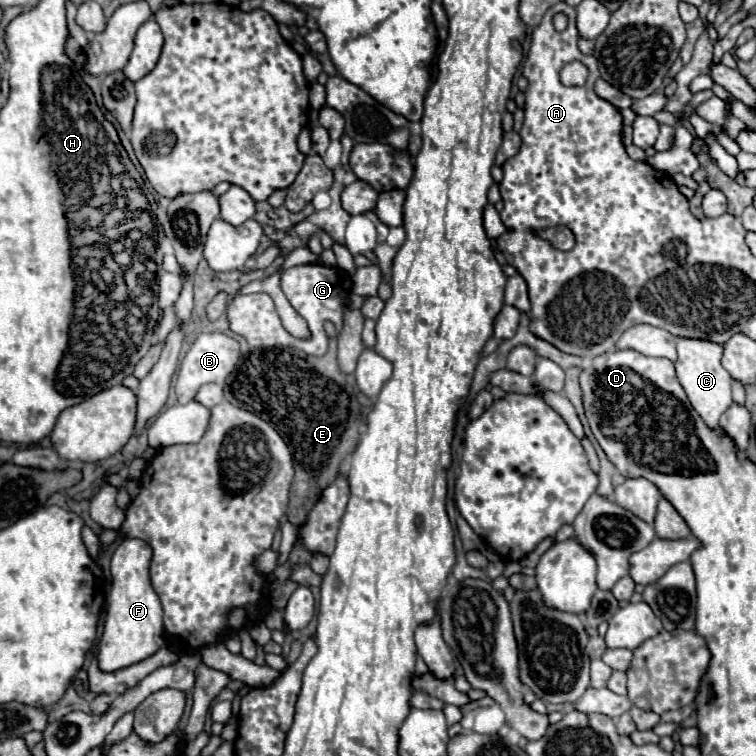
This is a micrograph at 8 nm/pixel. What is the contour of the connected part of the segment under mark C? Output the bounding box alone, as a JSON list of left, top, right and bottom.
[677,338,733,430]

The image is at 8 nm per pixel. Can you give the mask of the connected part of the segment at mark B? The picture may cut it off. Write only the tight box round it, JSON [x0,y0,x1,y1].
[175,332,241,404]

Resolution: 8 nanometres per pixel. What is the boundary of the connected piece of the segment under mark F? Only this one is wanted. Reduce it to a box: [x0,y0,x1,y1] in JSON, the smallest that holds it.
[97,538,165,672]

